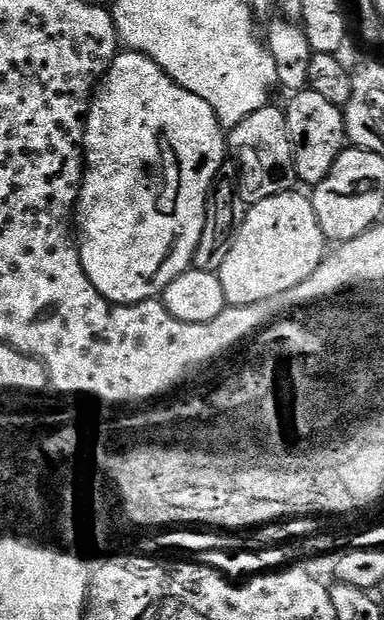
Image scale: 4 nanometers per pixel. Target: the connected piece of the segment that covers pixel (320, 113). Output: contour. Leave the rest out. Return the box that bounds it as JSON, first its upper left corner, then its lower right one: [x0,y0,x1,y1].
[285,89,348,188]

